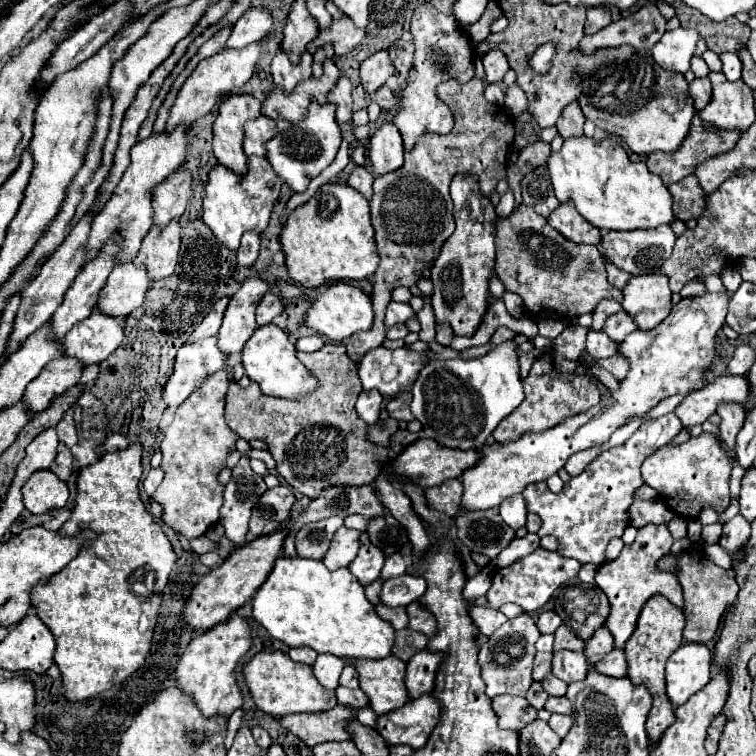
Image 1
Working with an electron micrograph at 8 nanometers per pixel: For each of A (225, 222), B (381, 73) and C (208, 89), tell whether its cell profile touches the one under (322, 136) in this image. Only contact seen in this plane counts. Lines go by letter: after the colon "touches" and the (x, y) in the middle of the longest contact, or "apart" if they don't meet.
A: touches (274, 170)
B: apart
C: apart

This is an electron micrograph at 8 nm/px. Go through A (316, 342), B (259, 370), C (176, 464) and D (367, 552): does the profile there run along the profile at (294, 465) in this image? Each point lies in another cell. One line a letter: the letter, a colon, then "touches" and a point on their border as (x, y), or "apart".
A: touches (313, 351)
B: touches (292, 398)
C: touches (224, 416)
D: apart

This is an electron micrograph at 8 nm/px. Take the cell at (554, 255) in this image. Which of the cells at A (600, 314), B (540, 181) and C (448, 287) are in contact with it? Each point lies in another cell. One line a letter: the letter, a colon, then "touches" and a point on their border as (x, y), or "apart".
A: touches (607, 297)
B: touches (534, 209)
C: touches (495, 246)

